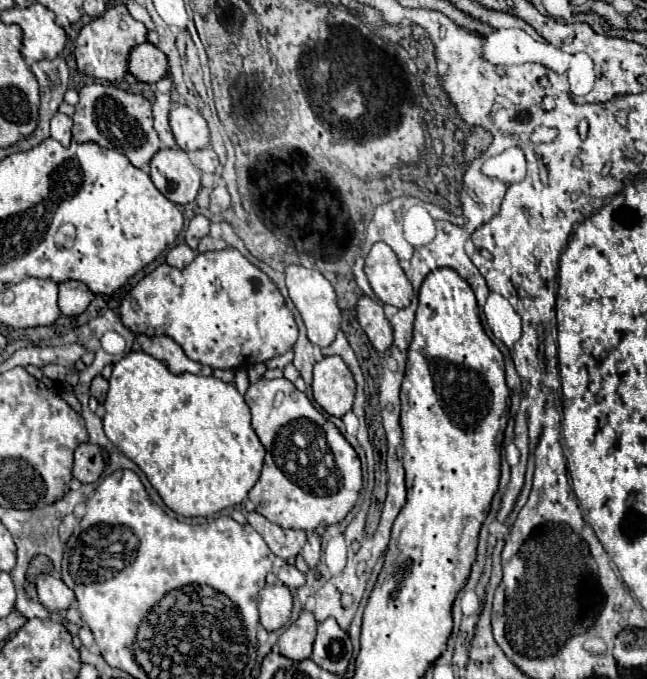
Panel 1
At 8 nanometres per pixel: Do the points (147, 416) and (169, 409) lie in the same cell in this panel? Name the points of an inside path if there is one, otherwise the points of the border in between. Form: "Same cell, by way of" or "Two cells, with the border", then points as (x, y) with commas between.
Same cell, by way of (144, 409)

